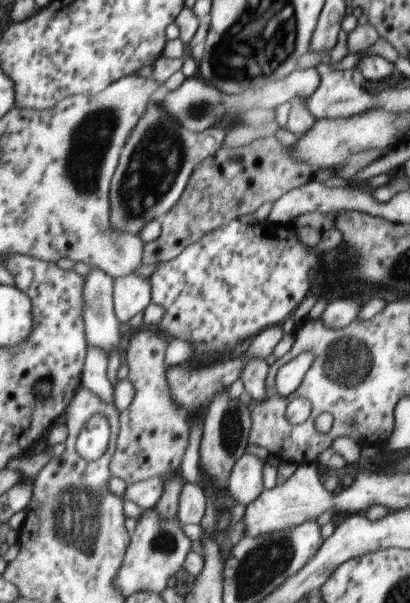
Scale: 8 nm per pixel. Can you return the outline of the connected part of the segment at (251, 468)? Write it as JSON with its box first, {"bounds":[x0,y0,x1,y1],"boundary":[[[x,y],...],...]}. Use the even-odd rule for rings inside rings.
{"bounds":[228,451,265,505],"boundary":[[[246,451],[232,468],[228,478],[228,492],[238,504],[250,505],[259,499],[263,495],[262,490],[265,490],[262,474],[264,462]]]}

